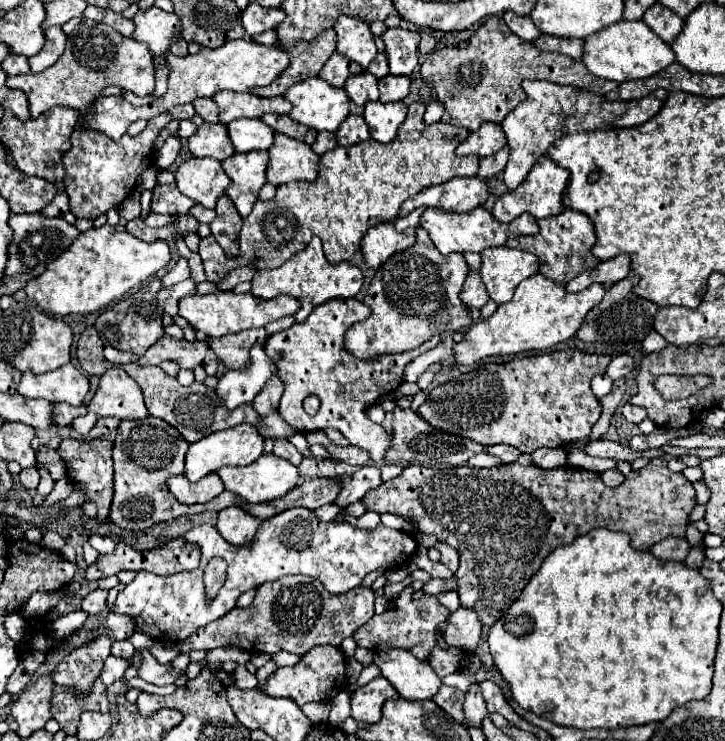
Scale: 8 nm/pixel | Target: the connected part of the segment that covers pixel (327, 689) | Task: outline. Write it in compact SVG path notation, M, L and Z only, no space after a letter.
M317 646L311 648L297 666L291 668L277 668L263 684L263 692L269 696L283 696L291 698L297 706L307 702L323 702L331 700L341 688L345 688L345 654L341 648L335 646Z

